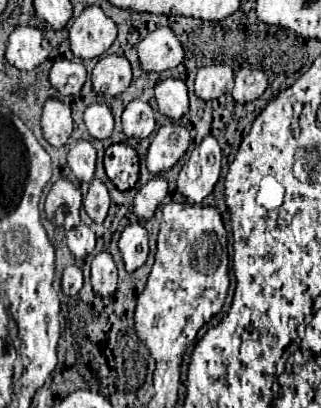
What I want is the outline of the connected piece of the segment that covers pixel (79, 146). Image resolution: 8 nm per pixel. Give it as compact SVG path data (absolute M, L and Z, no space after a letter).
M78 141L68 151L68 167L78 181L90 183L94 179L94 165L96 165L96 151L90 141Z

